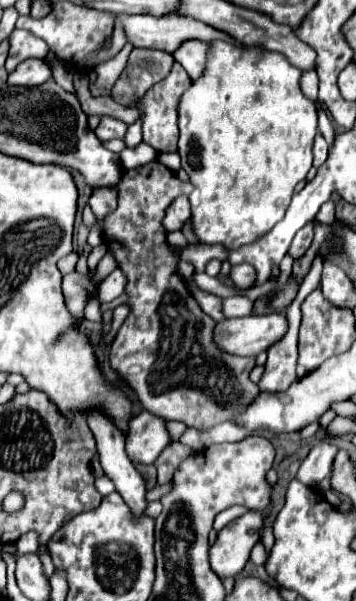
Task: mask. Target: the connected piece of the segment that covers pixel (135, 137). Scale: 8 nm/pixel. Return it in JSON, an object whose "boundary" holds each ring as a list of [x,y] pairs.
{"boundary":[[[137,119],[133,125],[129,125],[127,135],[125,135],[127,147],[135,147],[141,143],[141,119]]]}

